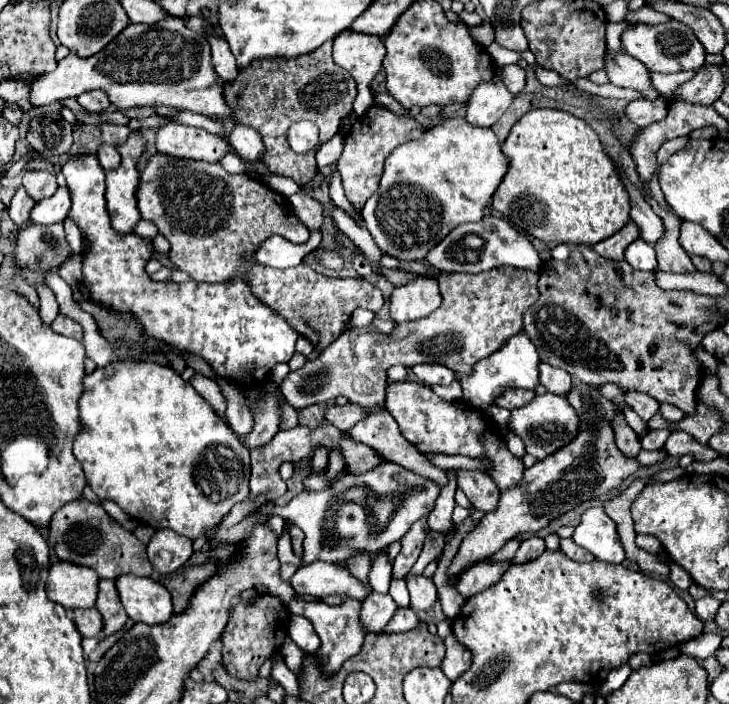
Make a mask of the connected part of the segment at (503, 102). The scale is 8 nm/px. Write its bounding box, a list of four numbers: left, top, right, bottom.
[465,70,513,128]

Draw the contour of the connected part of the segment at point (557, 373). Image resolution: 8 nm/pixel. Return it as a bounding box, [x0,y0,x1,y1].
[539,364,571,396]

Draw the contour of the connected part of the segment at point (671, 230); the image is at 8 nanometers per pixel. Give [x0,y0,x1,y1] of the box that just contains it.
[647,192,695,274]

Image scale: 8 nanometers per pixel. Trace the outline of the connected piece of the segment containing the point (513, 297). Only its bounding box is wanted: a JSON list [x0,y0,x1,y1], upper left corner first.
[287,266,539,488]

